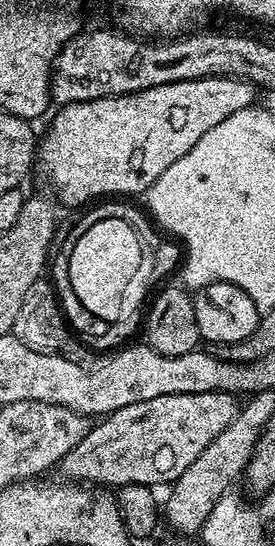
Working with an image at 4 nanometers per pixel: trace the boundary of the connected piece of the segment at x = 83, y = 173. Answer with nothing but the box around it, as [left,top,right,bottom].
[34,75,257,207]

